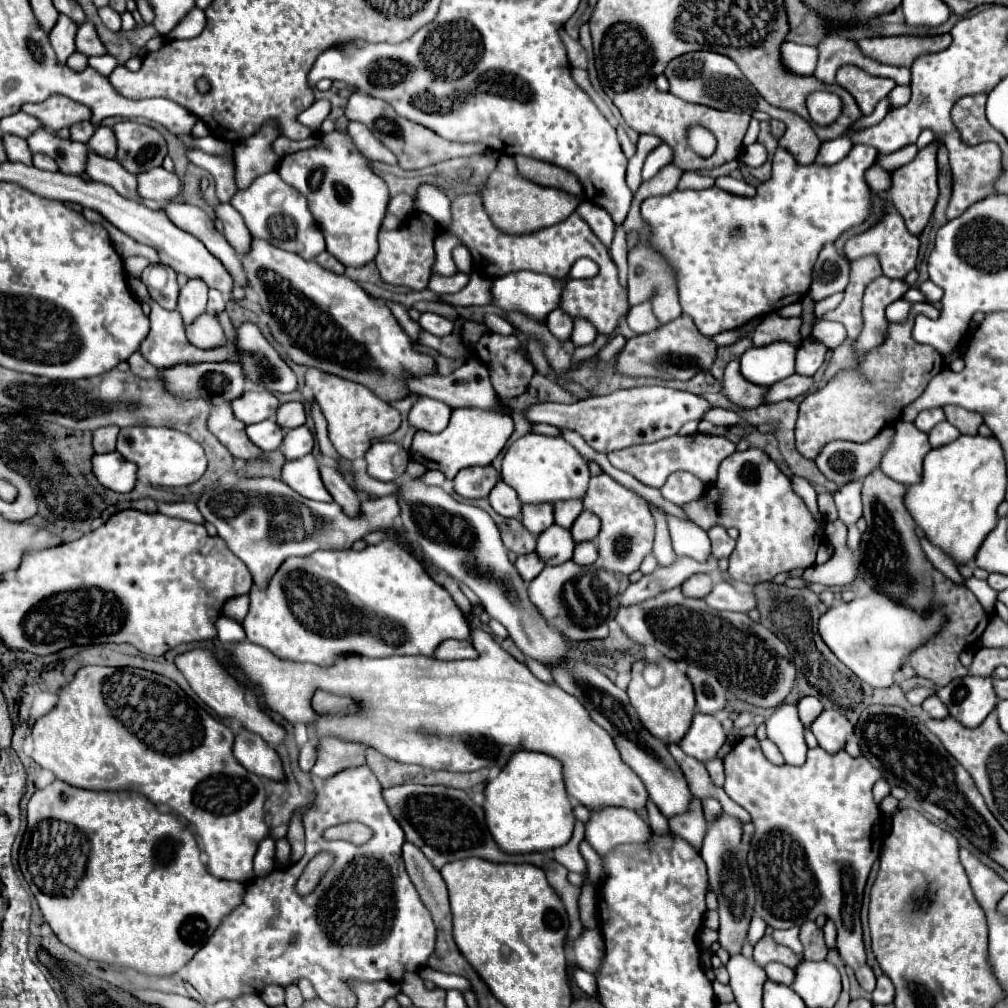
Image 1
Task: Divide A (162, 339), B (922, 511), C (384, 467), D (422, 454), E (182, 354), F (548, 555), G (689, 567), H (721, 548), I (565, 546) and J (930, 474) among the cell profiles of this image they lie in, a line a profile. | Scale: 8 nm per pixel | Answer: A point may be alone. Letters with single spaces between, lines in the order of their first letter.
A E
B J
C
D
F I
G
H

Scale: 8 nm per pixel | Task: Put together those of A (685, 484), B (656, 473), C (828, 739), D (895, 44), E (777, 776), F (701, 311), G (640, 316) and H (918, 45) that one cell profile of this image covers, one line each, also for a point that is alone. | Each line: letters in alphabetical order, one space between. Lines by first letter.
A
B
C
D H
E
F
G

